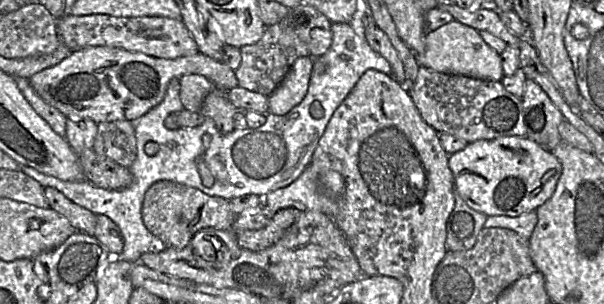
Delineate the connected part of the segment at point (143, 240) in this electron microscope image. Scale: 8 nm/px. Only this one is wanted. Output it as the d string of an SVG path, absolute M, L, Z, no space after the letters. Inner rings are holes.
M332 23L331 32L332 44L330 48L323 55L314 58L313 70L304 99L285 115L267 113L265 123L258 128L235 129L228 134L221 134L214 121L211 118L205 118L199 126L168 129L164 125L165 117L170 113L180 112L184 109L179 97L179 82L177 79L172 79L168 84L163 101L143 116L132 121L136 136L137 154L134 162L128 168L133 176L132 183L124 189L103 189L86 179L63 181L27 166L23 166L21 171L38 181L44 188L54 187L75 204L96 215L102 214L109 217L118 226L123 237L123 250L115 258L121 258L132 263L139 262L140 257L145 252L160 251L164 248L161 242L147 229L142 219L144 195L153 183L160 180L170 180L198 189L207 195L225 198L228 201L234 197L247 194L264 197L271 191L286 187L295 181L310 164L317 144L334 111L347 97L363 73L368 69L374 69L385 74L391 74L391 65L371 48L362 35L362 29L348 23ZM150 141L159 145L157 153L153 156L149 156L144 150L146 143Z

